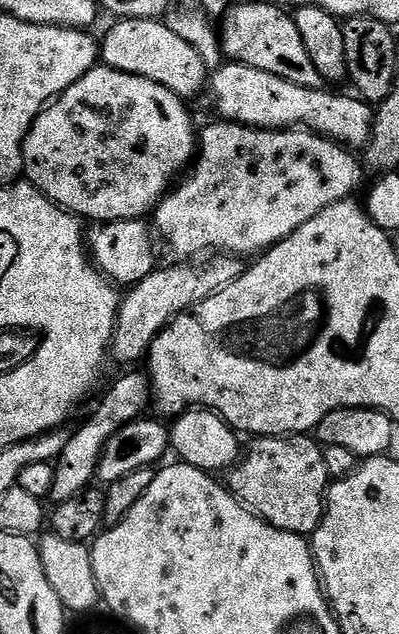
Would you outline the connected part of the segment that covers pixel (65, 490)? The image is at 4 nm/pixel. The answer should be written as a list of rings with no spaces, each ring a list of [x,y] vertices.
[[[139,370],[131,372],[120,378],[111,389],[103,396],[103,401],[95,408],[95,413],[80,426],[74,433],[70,433],[67,445],[55,464],[55,481],[50,499],[55,504],[65,502],[77,494],[81,494],[85,489],[92,487],[99,470],[99,459],[113,434],[121,430],[125,425],[140,419],[144,415],[144,408],[150,403],[150,379],[146,373]]]

